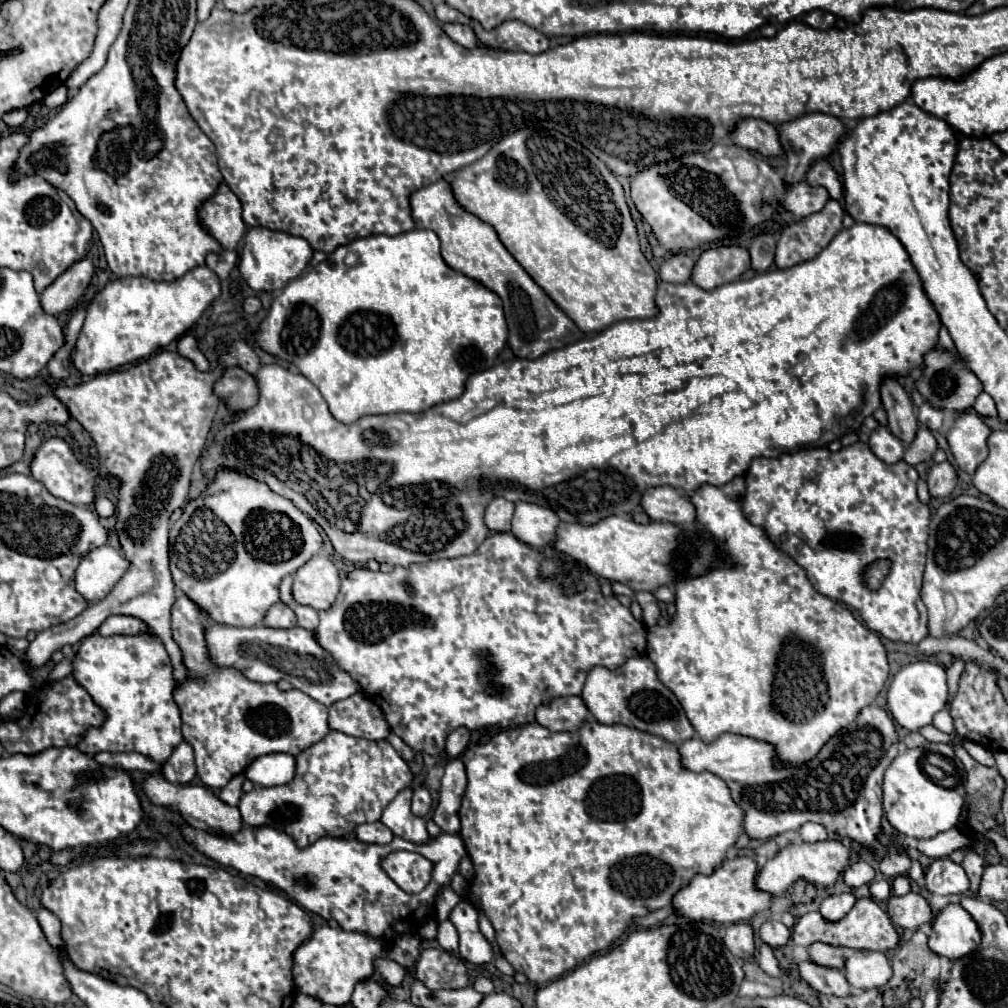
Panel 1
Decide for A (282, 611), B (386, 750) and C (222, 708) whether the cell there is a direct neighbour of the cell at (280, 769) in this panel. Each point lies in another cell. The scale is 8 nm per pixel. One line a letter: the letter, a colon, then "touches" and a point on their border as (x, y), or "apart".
A: apart
B: touches (281, 784)
C: touches (268, 754)

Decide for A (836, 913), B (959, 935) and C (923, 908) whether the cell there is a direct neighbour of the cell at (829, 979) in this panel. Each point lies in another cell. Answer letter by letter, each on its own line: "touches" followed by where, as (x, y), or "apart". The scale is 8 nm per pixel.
A: apart
B: apart
C: apart

